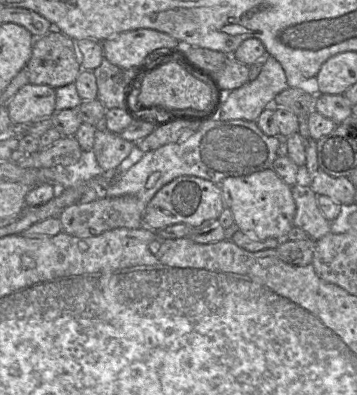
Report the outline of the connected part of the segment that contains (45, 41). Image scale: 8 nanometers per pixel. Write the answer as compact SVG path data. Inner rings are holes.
M57 29L34 40L32 53L26 64L29 83L59 88L75 82L82 71L81 58L76 41Z

